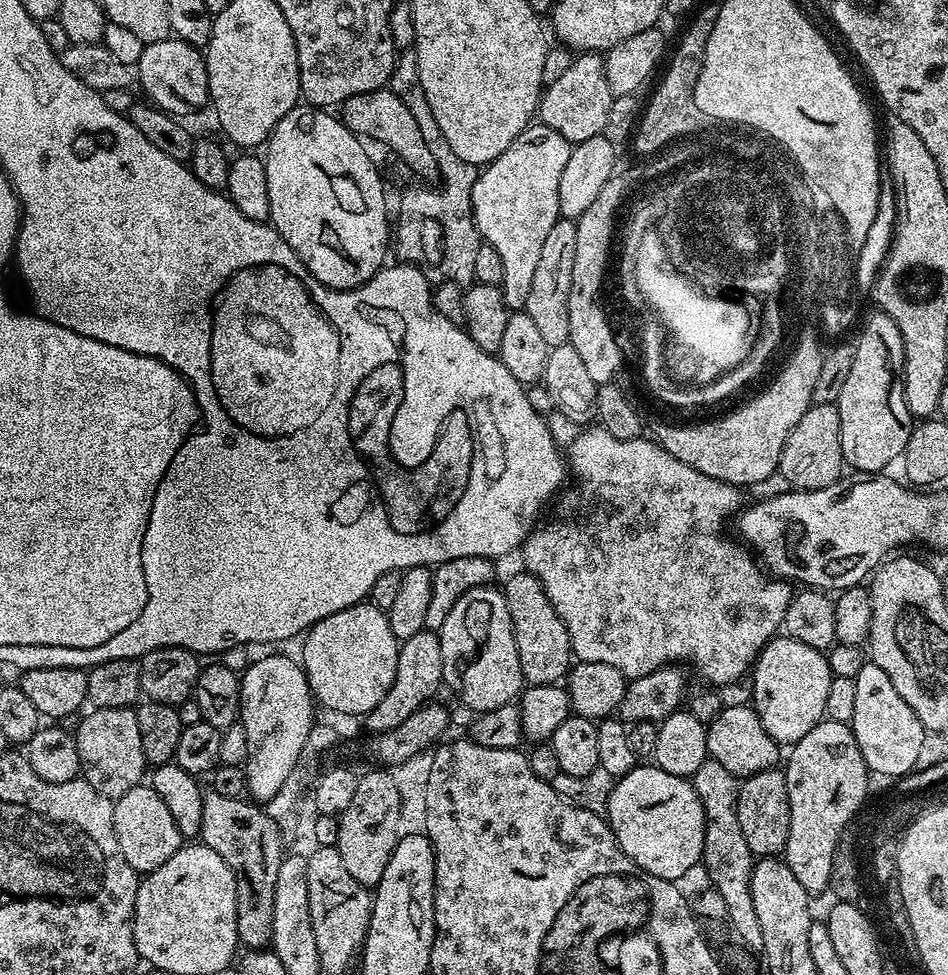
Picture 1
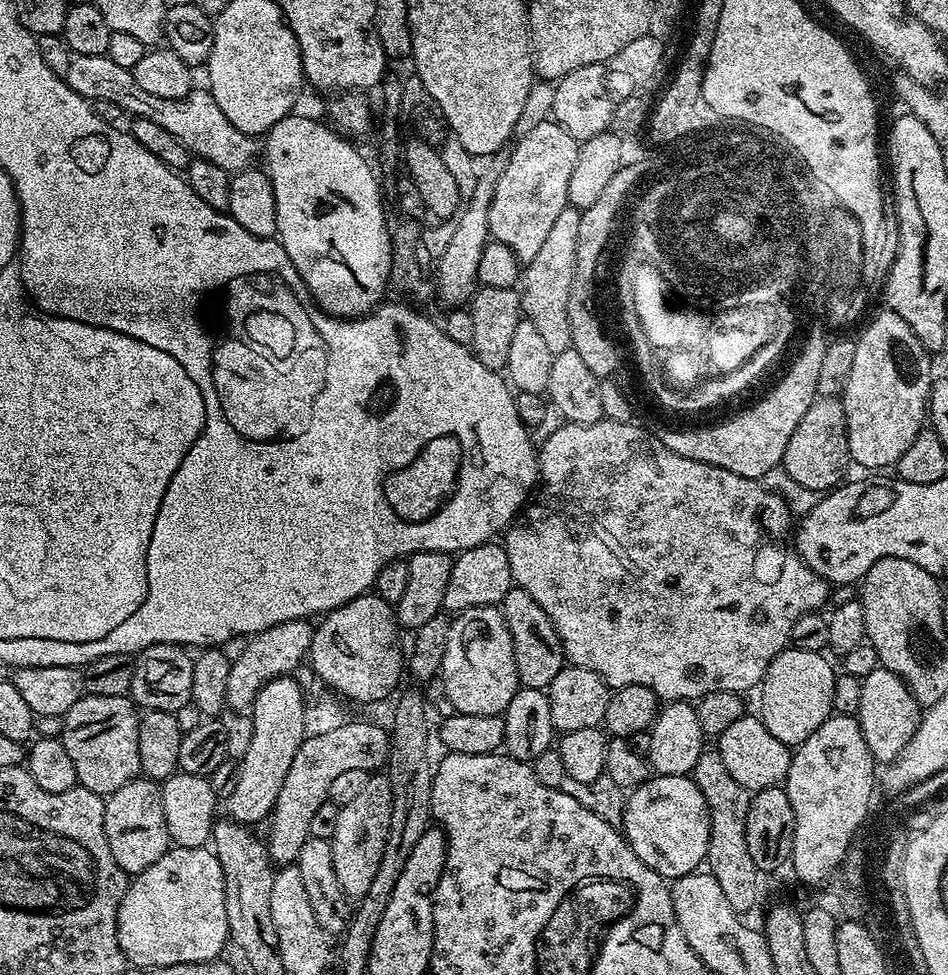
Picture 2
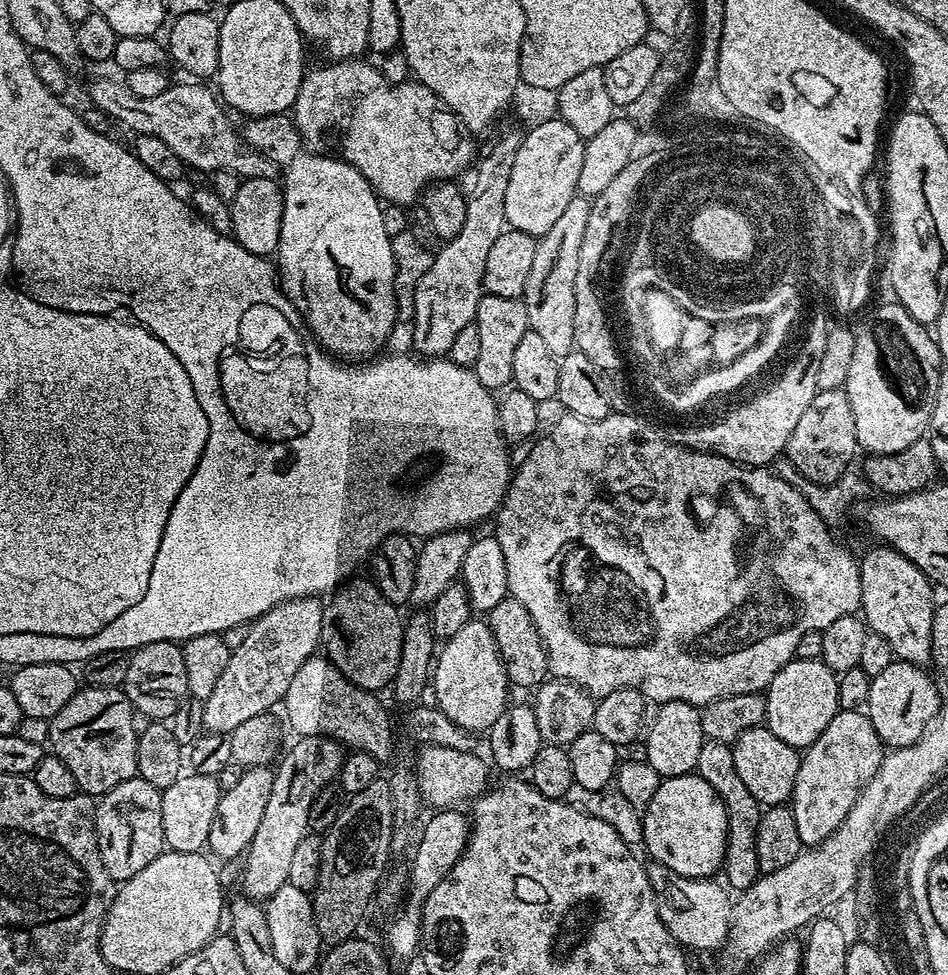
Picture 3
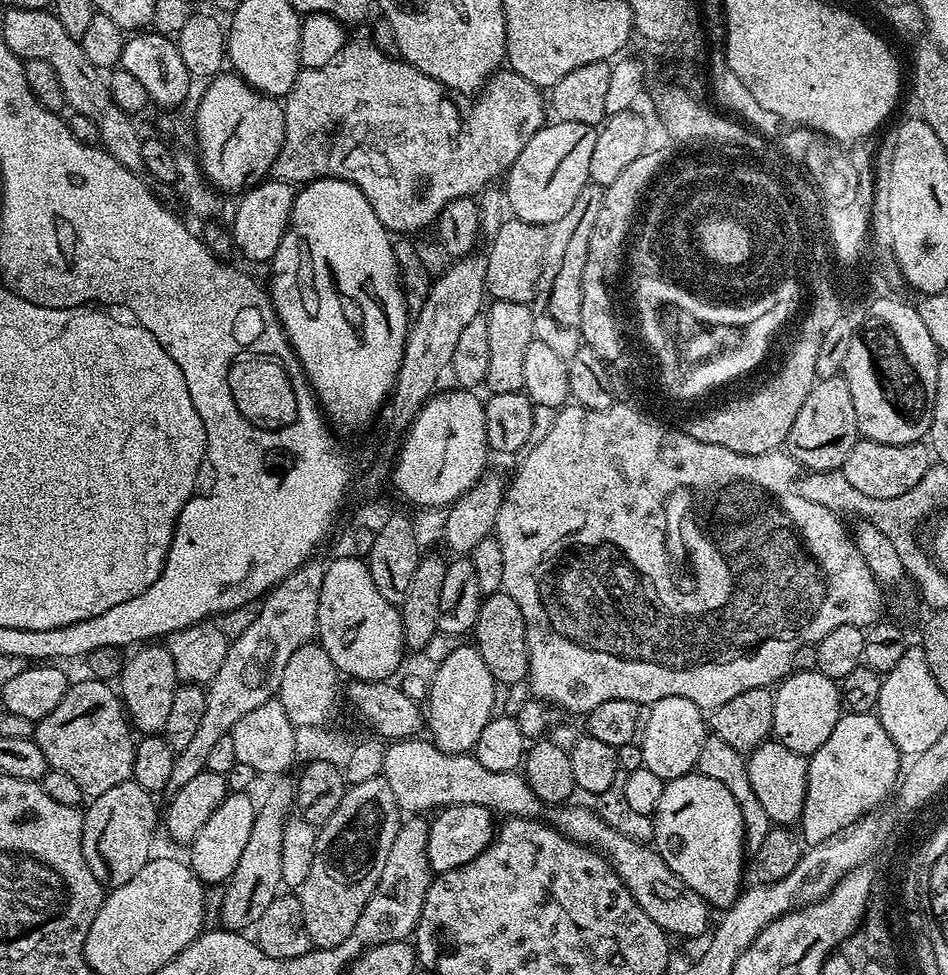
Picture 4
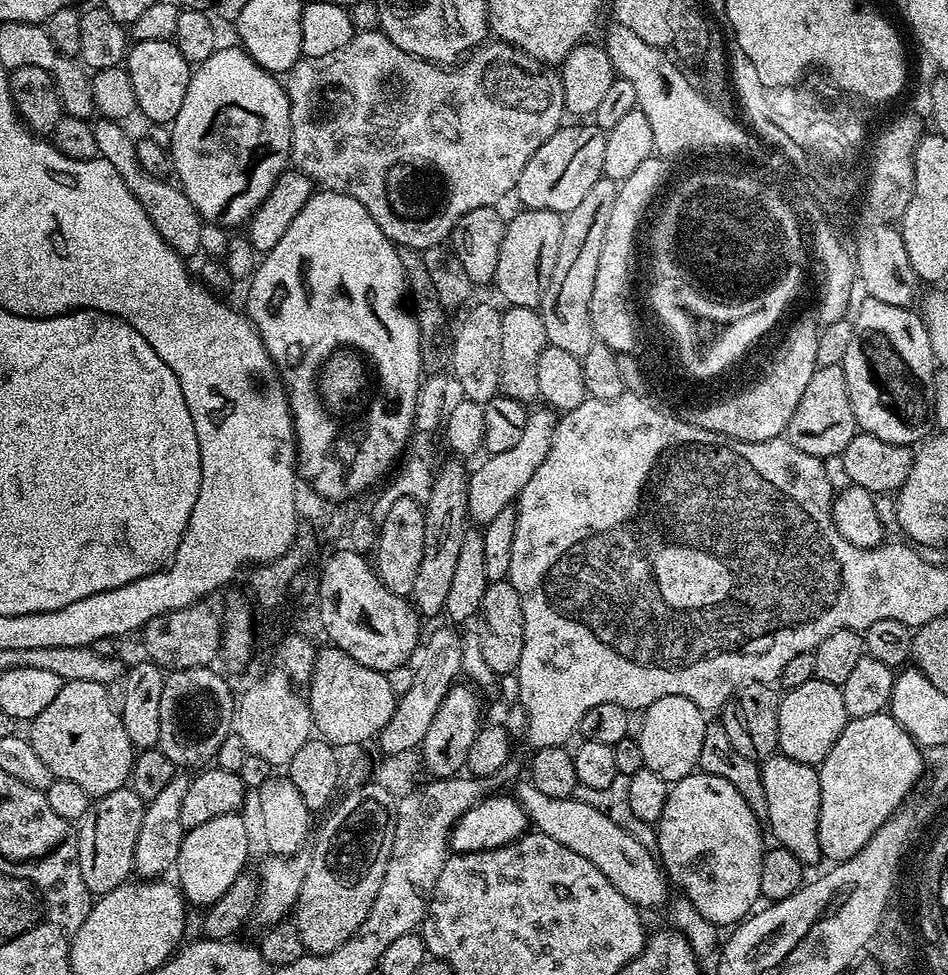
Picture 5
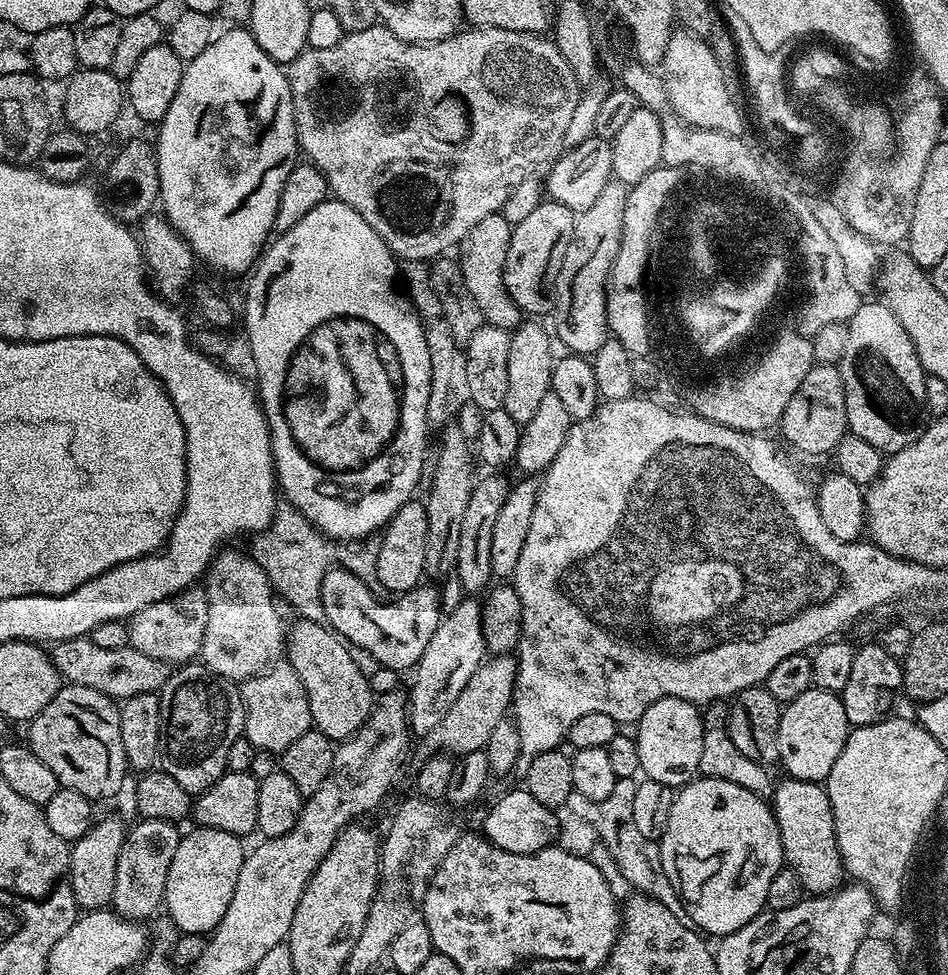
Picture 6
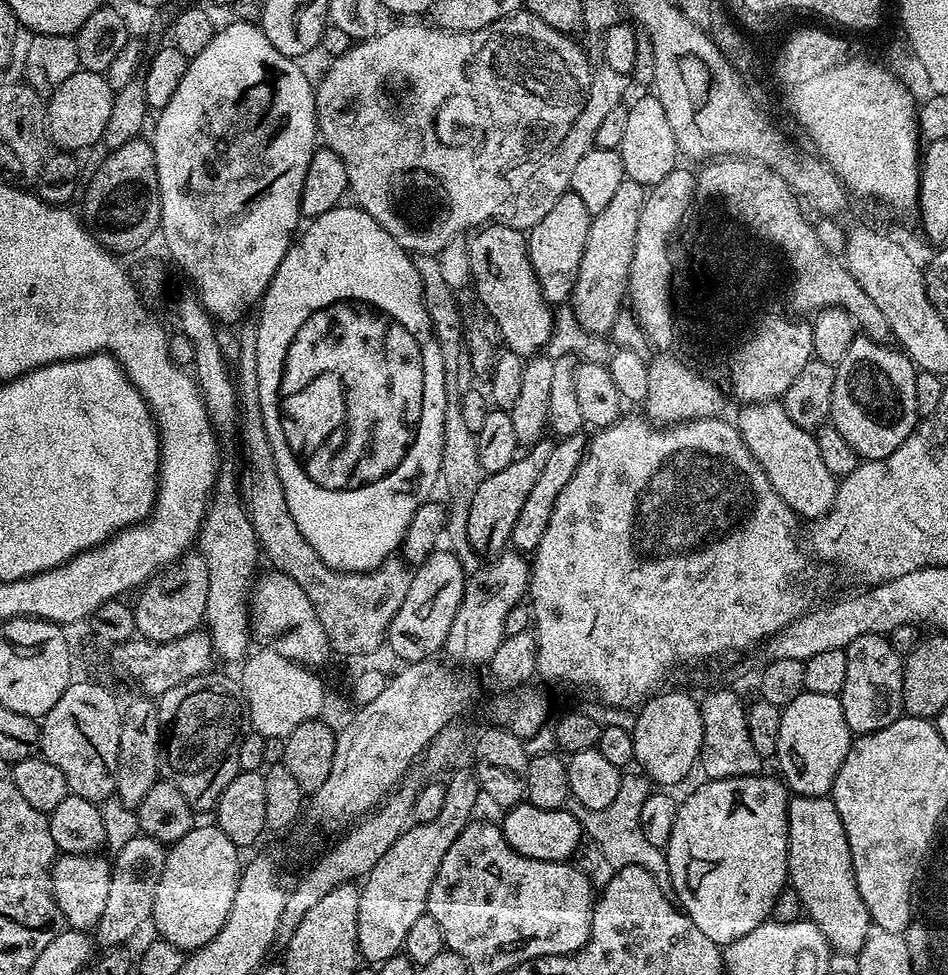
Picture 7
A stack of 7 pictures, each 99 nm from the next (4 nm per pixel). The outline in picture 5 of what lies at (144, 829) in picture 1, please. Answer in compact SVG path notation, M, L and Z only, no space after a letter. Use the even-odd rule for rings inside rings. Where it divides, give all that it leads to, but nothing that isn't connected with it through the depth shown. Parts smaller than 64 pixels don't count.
M125 786L114 790L114 794L95 797L88 805L88 813L79 821L76 837L78 866L82 870L82 882L86 882L93 897L99 898L129 883L134 872L134 842L138 842L145 803L131 786Z

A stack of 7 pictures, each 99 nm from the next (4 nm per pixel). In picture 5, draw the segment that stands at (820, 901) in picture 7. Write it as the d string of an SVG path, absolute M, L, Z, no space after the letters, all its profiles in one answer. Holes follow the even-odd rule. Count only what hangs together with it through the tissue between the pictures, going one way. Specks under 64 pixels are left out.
M774 755L769 756L767 760L763 761L760 764L760 773L762 774L762 786L766 788L766 810L768 811L768 815L766 817L767 827L770 829L770 836L772 836L777 845L781 848L785 848L786 850L790 850L790 854L794 854L794 858L798 858L801 864L805 866L811 866L811 864L821 863L822 857L820 855L820 847L818 846L818 810L820 809L820 773L817 771L813 765L803 764L802 762L794 762L794 758L790 758L789 756L782 755Z

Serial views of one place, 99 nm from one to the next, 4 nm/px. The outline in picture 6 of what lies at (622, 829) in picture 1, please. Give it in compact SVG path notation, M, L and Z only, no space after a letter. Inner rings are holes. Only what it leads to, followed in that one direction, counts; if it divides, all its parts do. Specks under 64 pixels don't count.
M713 776L691 780L673 795L670 818L658 843L664 876L683 898L688 920L715 938L742 930L746 922L765 911L770 881L786 864L771 803Z

